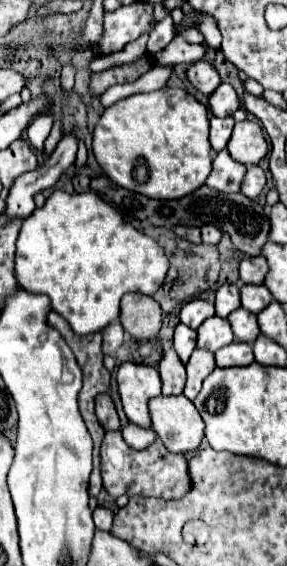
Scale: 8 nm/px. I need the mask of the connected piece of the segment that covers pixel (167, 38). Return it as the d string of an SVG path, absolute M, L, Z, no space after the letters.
M168 16L159 21L150 33L147 42L148 52L153 54L163 50L172 41L173 36L173 19Z

